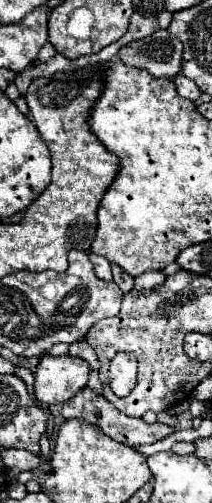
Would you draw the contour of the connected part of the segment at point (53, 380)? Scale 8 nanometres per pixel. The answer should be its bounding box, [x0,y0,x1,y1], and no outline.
[34,355,90,405]

